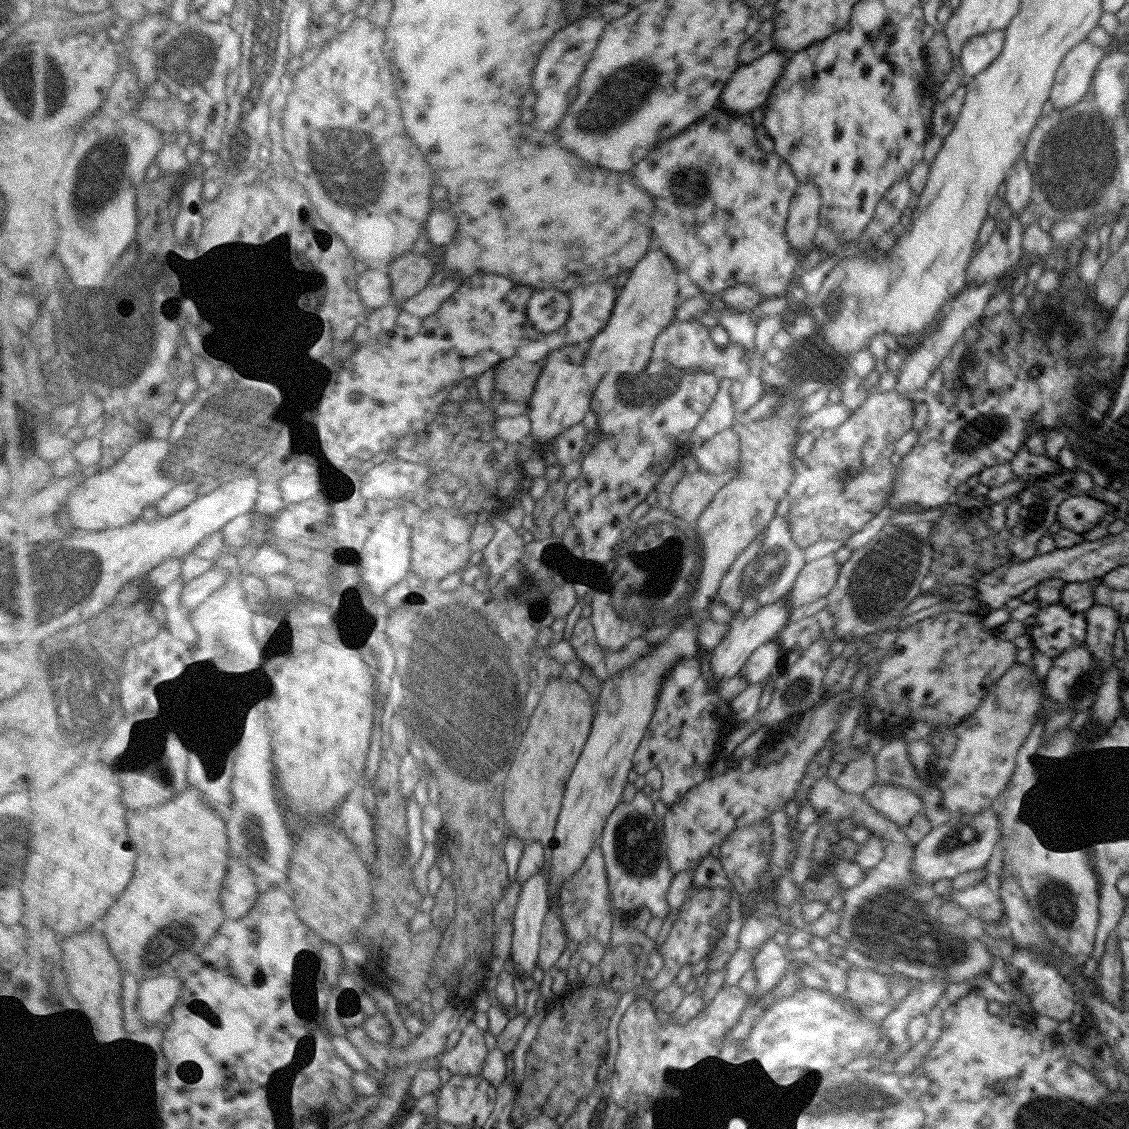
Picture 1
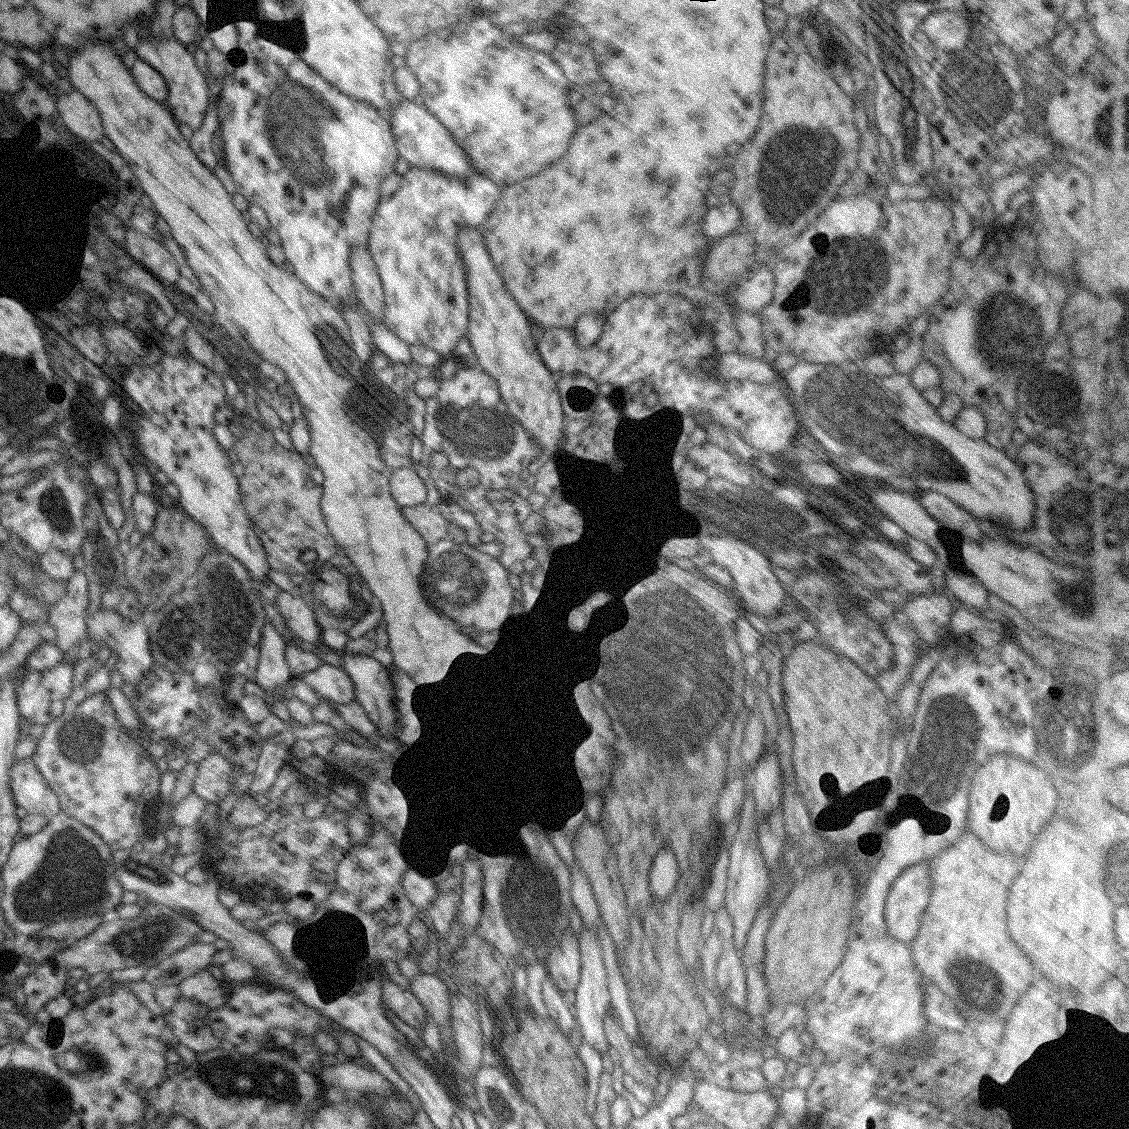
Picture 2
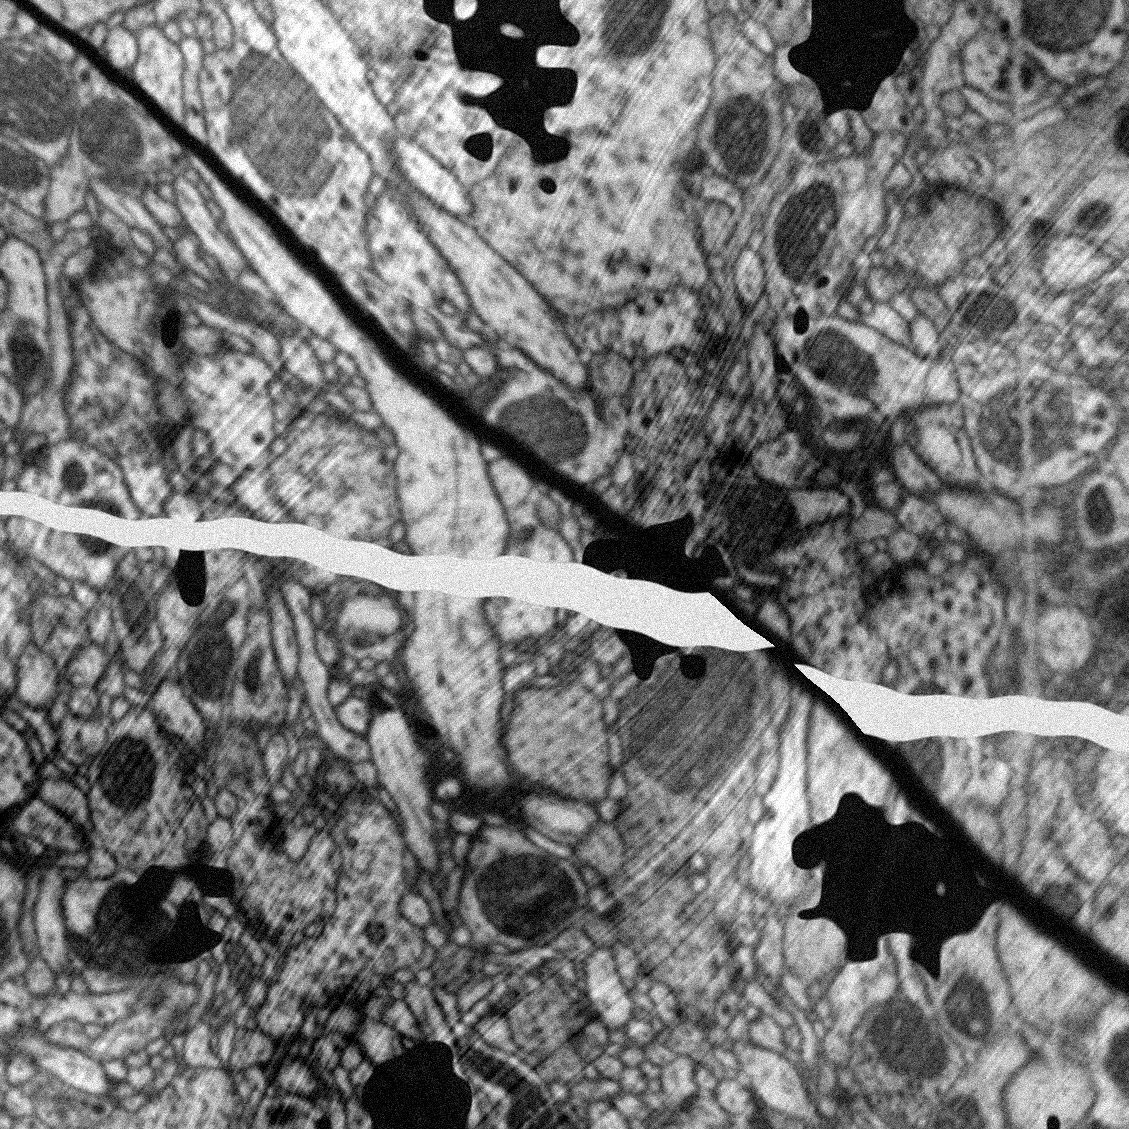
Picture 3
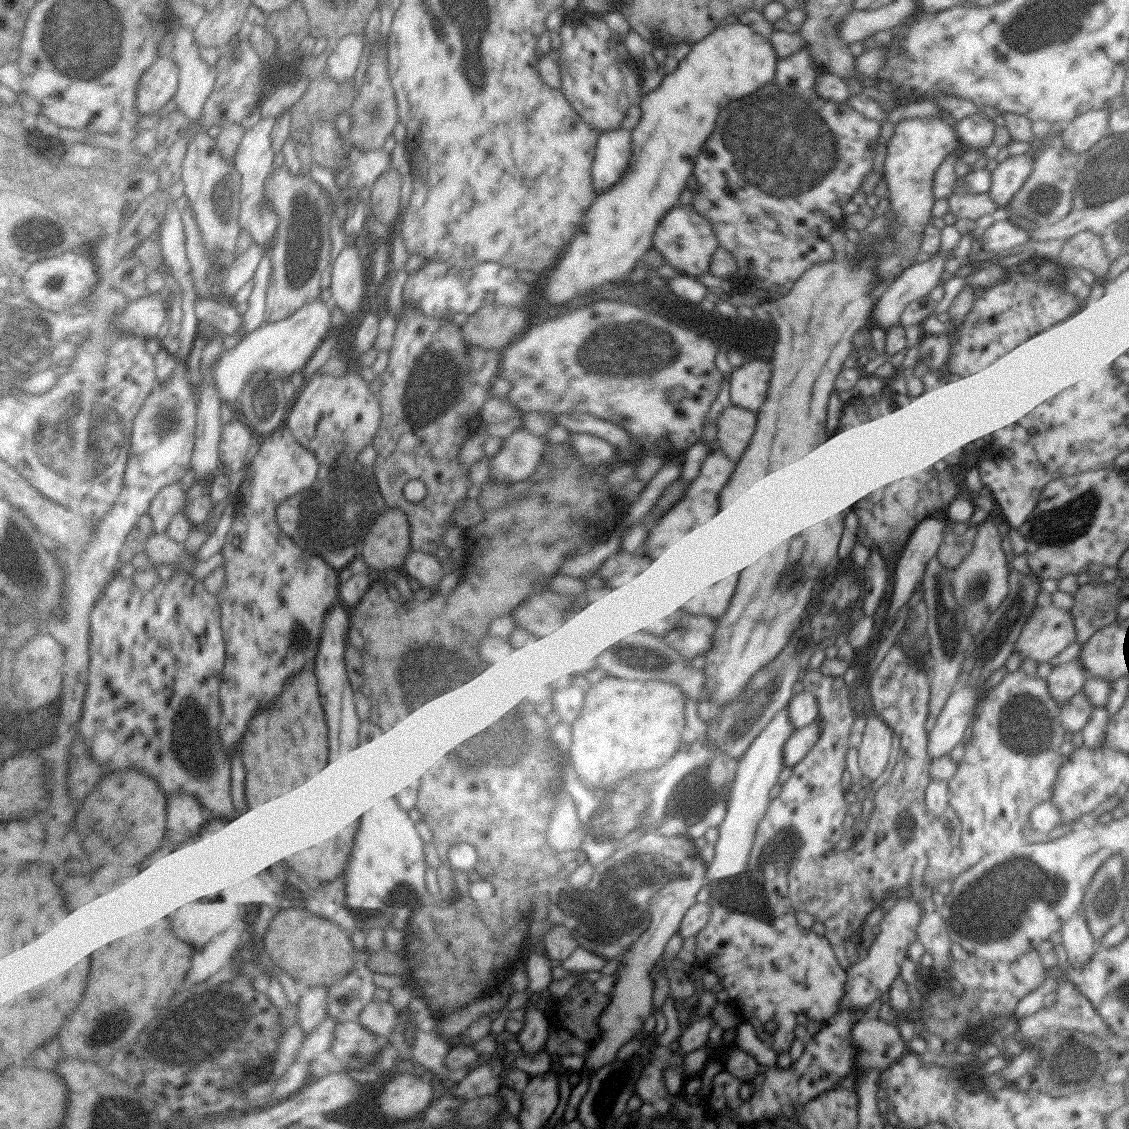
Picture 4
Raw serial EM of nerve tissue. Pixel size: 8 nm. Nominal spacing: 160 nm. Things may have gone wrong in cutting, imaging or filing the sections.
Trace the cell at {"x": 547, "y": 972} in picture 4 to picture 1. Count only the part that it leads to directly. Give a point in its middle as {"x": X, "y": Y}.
{"x": 533, "y": 901}

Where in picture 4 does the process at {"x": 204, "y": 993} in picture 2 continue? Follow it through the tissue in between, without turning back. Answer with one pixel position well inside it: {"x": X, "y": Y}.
{"x": 874, "y": 1045}

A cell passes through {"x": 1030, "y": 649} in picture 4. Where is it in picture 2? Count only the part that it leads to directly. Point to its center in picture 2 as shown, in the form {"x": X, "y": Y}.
{"x": 29, "y": 639}

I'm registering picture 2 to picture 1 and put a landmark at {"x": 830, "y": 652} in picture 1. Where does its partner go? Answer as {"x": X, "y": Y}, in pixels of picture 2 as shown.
{"x": 252, "y": 676}

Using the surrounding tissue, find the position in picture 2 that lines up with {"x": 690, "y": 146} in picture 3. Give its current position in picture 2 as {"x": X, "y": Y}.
{"x": 739, "y": 175}

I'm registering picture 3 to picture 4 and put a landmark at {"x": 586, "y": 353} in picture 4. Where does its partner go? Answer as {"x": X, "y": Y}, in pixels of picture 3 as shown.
{"x": 582, "y": 427}

